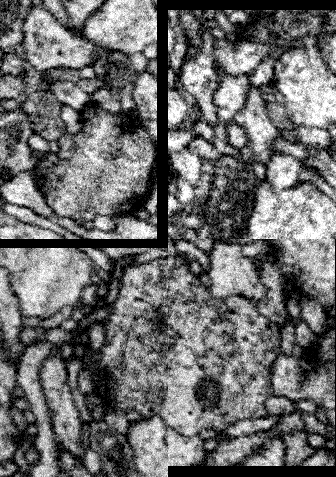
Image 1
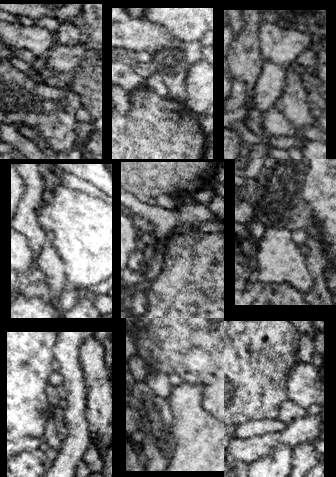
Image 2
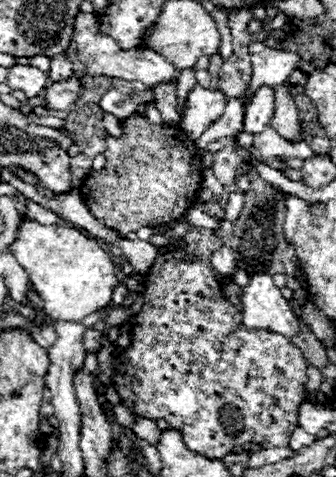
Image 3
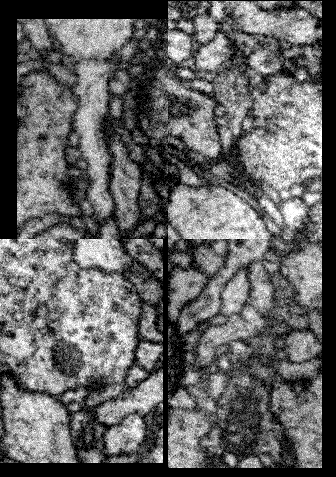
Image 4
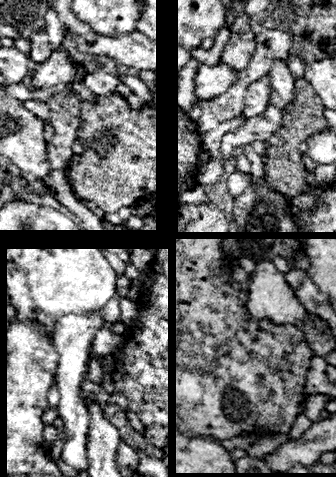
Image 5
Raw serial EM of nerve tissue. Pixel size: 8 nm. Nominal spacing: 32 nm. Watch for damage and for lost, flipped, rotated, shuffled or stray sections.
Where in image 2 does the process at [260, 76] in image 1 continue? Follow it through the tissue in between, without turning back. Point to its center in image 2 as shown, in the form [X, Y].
[305, 66]

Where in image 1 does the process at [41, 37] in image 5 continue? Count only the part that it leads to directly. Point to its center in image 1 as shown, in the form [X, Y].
[11, 65]

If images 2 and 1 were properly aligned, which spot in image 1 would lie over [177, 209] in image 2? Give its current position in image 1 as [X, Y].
[115, 230]

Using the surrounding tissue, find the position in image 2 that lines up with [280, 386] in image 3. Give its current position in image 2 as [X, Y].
[270, 360]

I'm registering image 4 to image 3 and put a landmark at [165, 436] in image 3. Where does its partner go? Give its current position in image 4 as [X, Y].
[3, 377]

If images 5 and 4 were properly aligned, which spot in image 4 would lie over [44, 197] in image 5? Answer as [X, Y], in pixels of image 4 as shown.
[214, 178]

